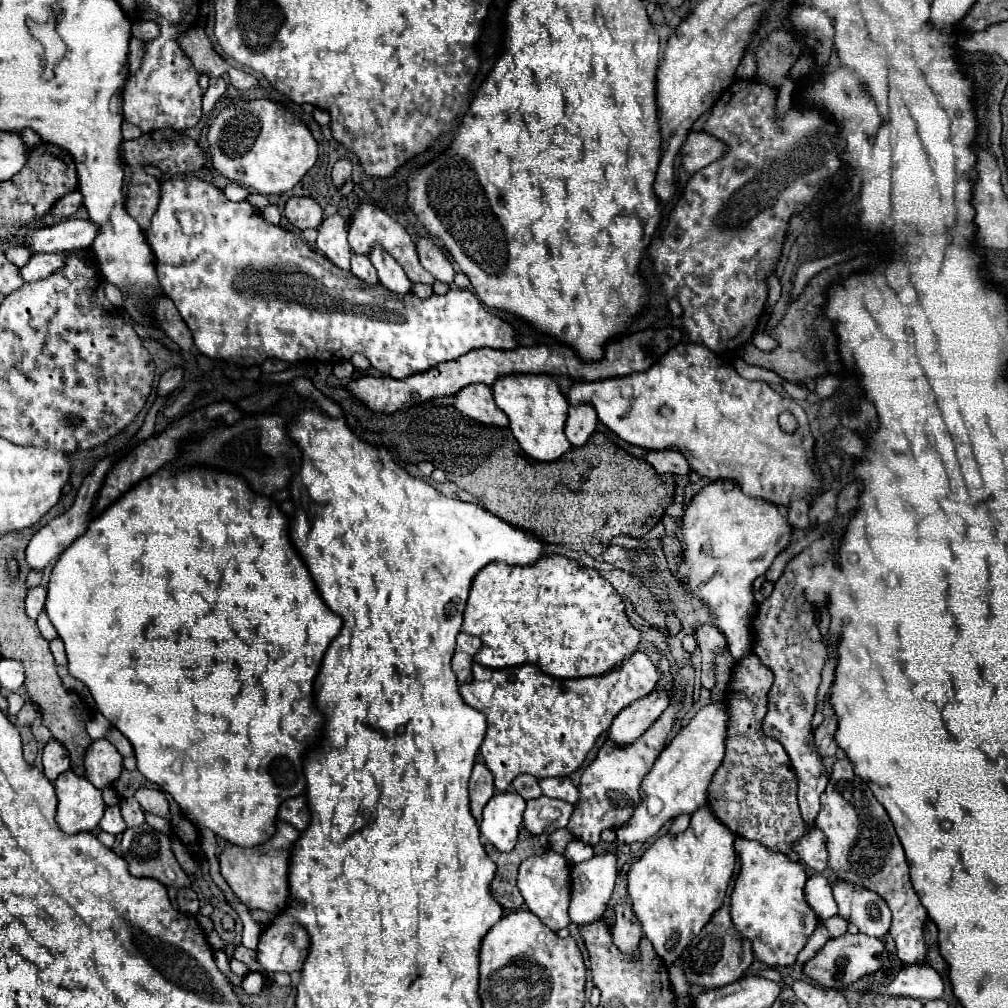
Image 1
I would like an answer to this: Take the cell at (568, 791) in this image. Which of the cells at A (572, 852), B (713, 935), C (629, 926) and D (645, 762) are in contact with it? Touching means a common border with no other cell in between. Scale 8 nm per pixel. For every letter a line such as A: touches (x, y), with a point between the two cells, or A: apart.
A: apart
B: apart
C: apart
D: touches (578, 796)

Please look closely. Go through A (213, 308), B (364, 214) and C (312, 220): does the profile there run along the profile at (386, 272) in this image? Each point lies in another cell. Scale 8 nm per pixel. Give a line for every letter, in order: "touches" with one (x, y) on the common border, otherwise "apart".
A: touches (393, 291)
B: touches (394, 259)
C: apart

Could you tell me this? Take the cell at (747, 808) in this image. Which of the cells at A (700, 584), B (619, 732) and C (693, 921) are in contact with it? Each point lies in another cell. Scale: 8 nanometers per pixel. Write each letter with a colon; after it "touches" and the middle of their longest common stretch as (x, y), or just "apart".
A: touches (745, 657)
B: apart
C: touches (720, 820)

